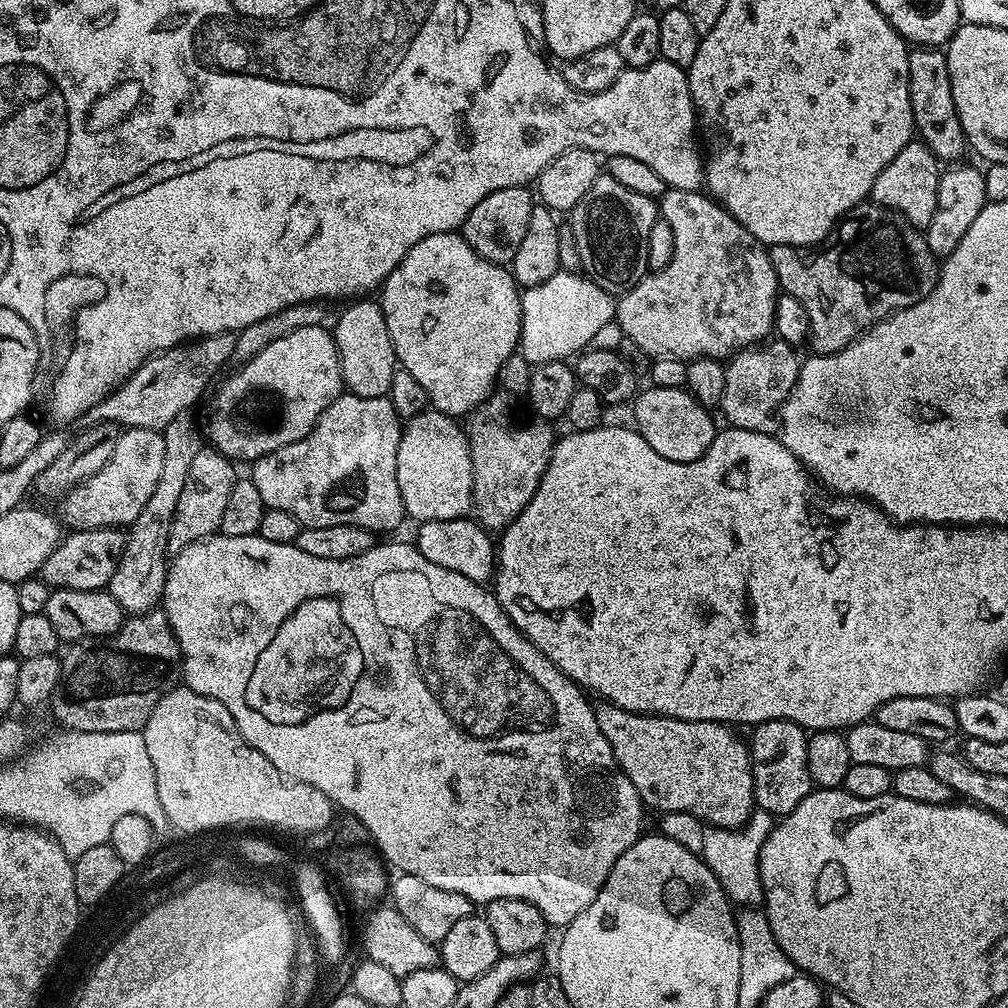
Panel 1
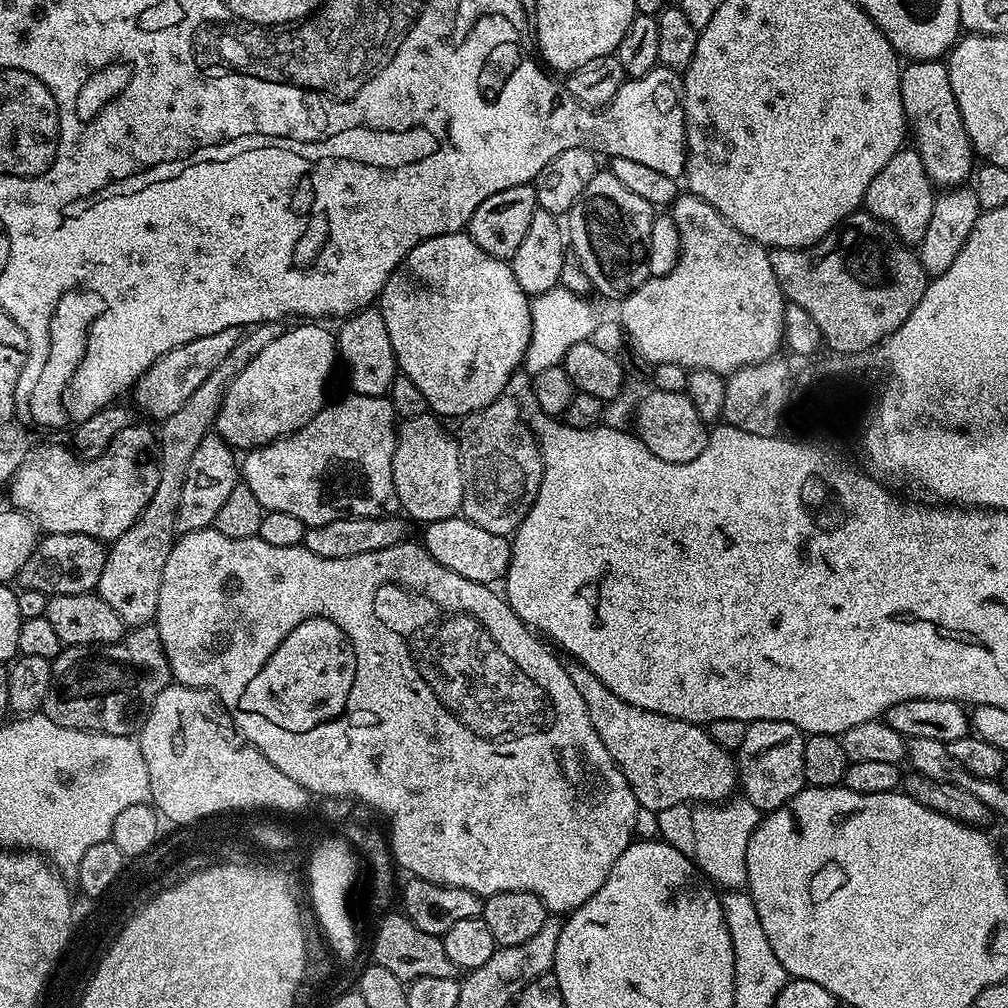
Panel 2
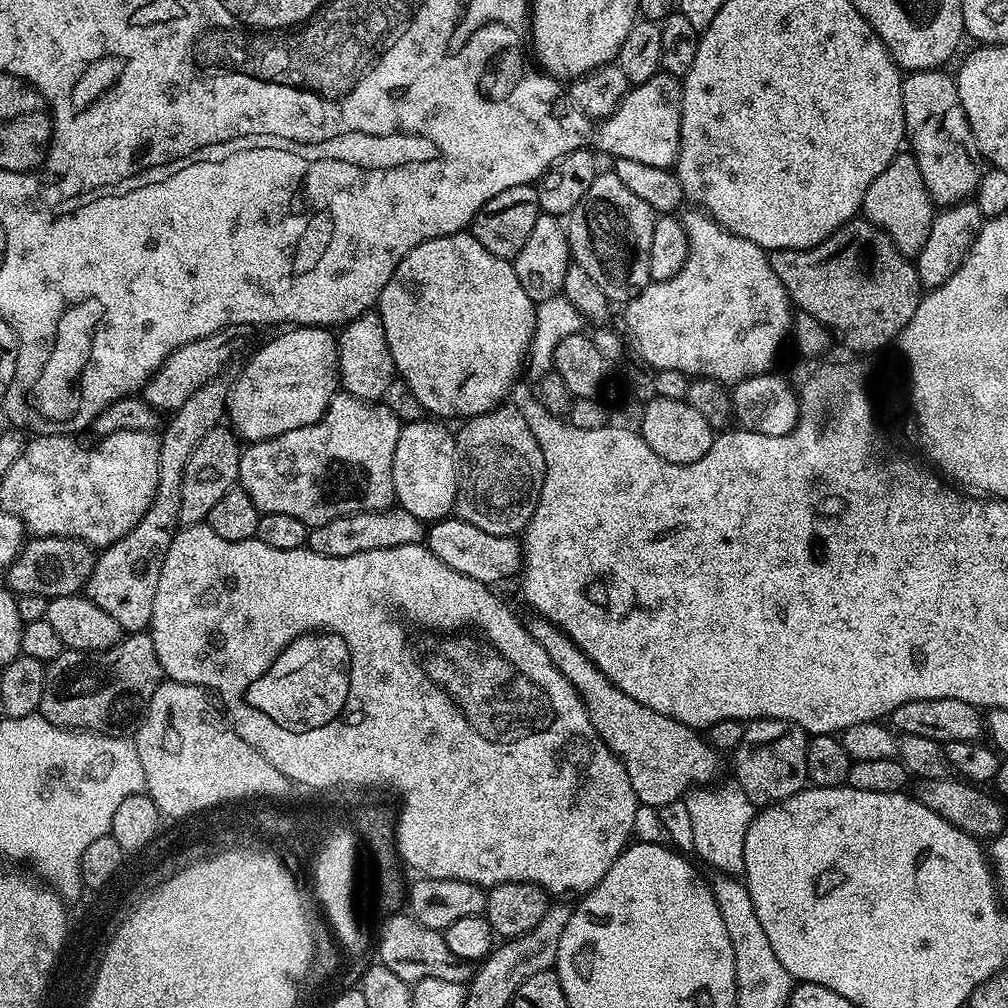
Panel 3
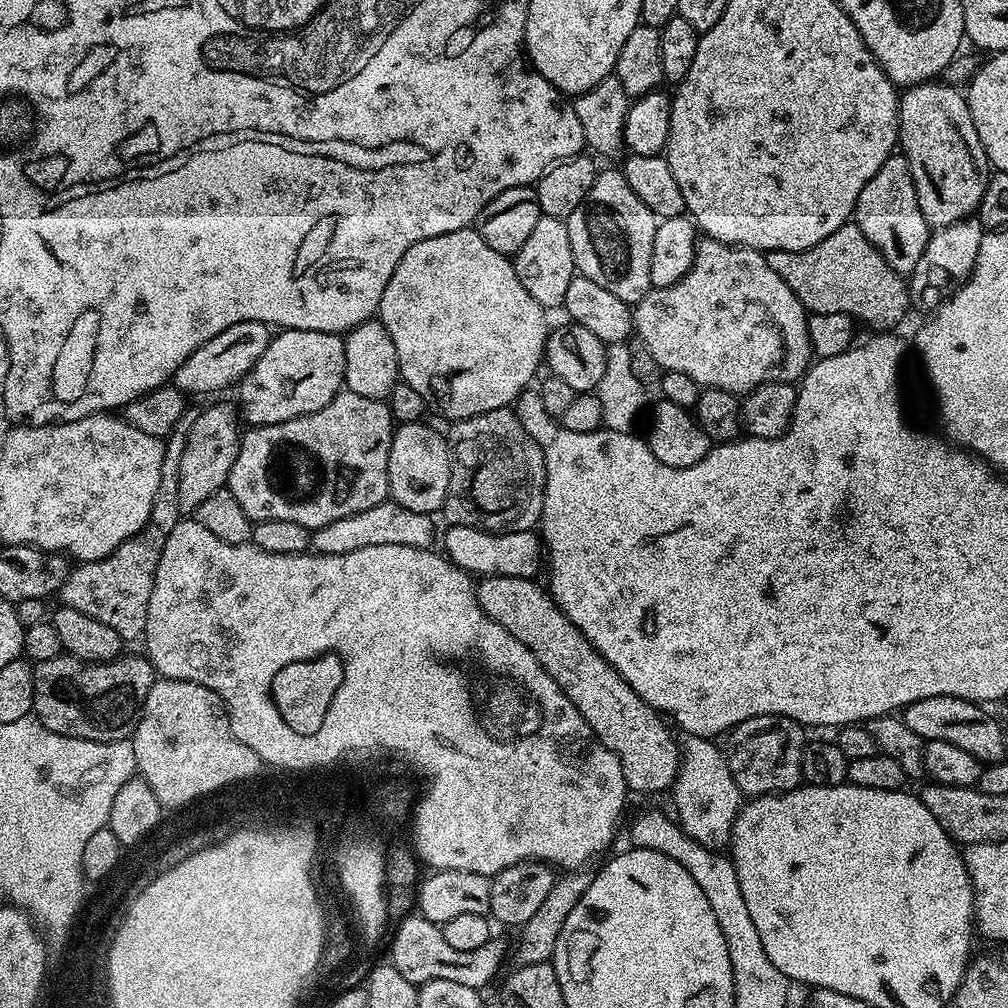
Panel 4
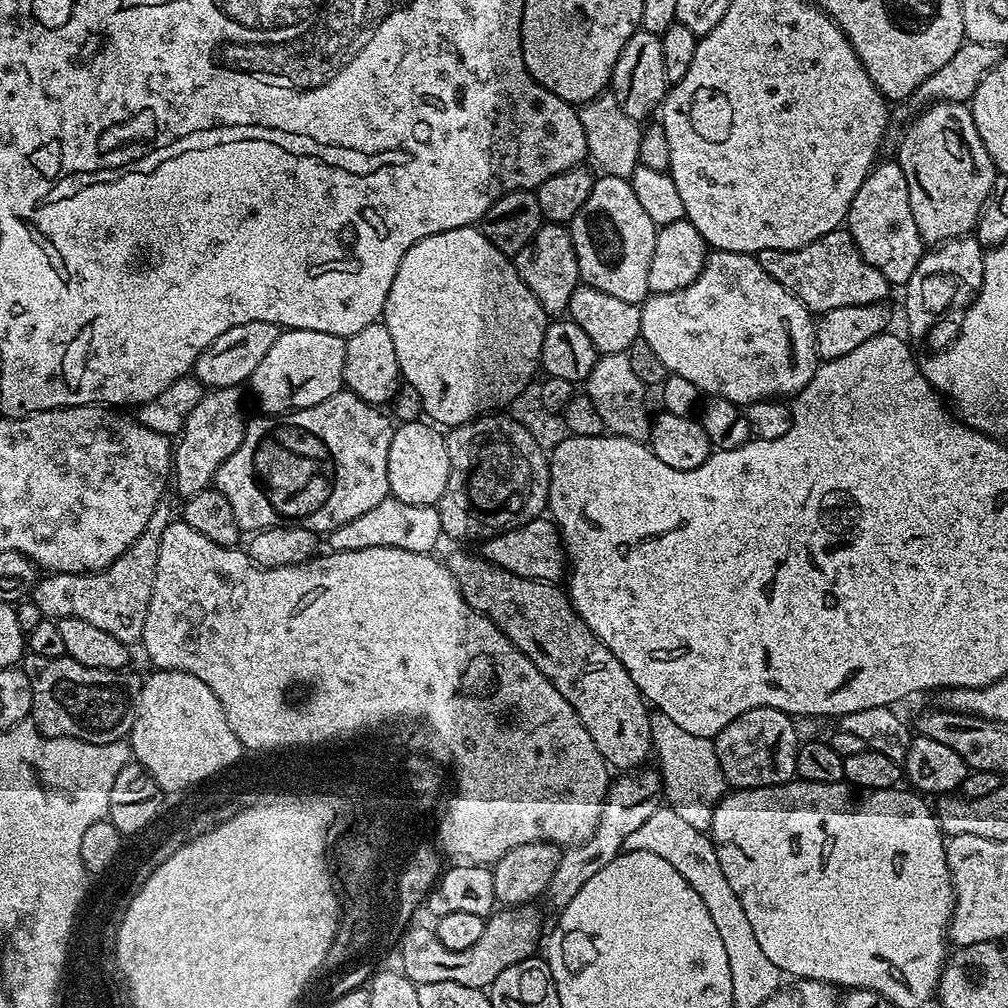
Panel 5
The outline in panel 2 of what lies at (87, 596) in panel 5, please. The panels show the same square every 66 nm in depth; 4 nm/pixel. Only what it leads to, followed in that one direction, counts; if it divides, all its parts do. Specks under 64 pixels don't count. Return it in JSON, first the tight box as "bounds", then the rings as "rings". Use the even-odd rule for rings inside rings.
{"bounds":[94,320,286,629],"rings":[[[271,320],[265,324],[251,325],[241,335],[238,346],[234,346],[234,350],[230,350],[230,354],[226,354],[226,358],[222,358],[222,362],[218,362],[218,366],[211,372],[210,378],[206,378],[206,382],[202,382],[202,386],[198,386],[198,390],[194,390],[194,394],[190,394],[190,398],[186,398],[186,402],[182,402],[182,407],[174,410],[174,414],[170,414],[170,418],[166,418],[159,425],[158,463],[160,469],[154,498],[150,498],[146,510],[142,510],[142,514],[138,514],[138,522],[134,522],[134,526],[130,526],[130,530],[126,530],[126,534],[111,541],[108,548],[108,561],[106,566],[102,566],[102,578],[98,578],[94,589],[95,595],[100,596],[102,602],[106,602],[106,606],[110,606],[129,629],[142,628],[156,619],[158,586],[162,586],[162,569],[166,566],[166,558],[170,558],[170,550],[178,535],[176,519],[178,518],[178,506],[182,502],[182,486],[186,482],[186,470],[190,466],[190,458],[194,458],[194,450],[198,450],[198,442],[202,442],[202,438],[213,431],[216,416],[220,412],[222,402],[226,398],[234,378],[238,378],[238,374],[242,374],[242,370],[246,370],[246,366],[250,366],[250,362],[254,358],[258,358],[258,354],[262,354],[262,350],[266,350],[266,346],[270,346],[270,342],[282,338],[285,331],[286,324],[283,320]]]}

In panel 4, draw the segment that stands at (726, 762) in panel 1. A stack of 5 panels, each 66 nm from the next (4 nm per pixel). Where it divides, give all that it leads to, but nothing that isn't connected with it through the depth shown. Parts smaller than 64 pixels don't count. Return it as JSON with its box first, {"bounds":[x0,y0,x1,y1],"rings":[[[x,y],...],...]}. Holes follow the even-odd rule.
{"bounds":[475,576,680,793],"rings":[[[486,576],[475,585],[476,597],[482,610],[490,614],[495,624],[501,624],[503,628],[510,630],[510,634],[514,634],[518,642],[522,642],[532,651],[546,674],[550,674],[550,678],[558,682],[566,698],[574,702],[578,714],[586,718],[590,730],[594,730],[596,737],[616,755],[628,783],[629,793],[667,793],[676,780],[676,771],[680,768],[680,749],[677,737],[672,737],[673,729],[666,723],[665,717],[644,703],[639,694],[621,678],[618,670],[614,670],[614,666],[610,666],[610,662],[606,662],[606,658],[598,654],[596,647],[576,629],[574,622],[570,622],[568,615],[552,599],[551,591],[544,589],[543,592],[536,583],[535,579],[522,576]]]}

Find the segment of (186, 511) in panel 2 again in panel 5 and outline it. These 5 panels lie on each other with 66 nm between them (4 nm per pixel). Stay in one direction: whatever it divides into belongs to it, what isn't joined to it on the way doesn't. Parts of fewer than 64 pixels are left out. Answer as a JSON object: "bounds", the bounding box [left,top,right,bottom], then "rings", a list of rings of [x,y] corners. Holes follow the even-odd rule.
{"bounds":[172,387,244,498],"rings":[[[239,387],[214,388],[205,391],[198,406],[190,410],[180,435],[174,444],[172,467],[174,469],[174,488],[187,498],[209,487],[216,479],[216,472],[230,454],[244,440],[244,396]]]}

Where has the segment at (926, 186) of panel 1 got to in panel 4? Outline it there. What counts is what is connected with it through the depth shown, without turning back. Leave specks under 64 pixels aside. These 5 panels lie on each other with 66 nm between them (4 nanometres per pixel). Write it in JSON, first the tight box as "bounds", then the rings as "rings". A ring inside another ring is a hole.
{"bounds":[854,154,930,274],"rings":[[[903,154],[888,156],[886,162],[882,162],[878,174],[874,174],[874,178],[870,178],[866,186],[862,186],[862,194],[858,194],[854,222],[882,254],[882,258],[890,262],[893,270],[901,274],[911,274],[914,266],[918,266],[918,258],[922,258],[922,250],[926,250],[930,225],[922,214],[922,206],[918,206],[910,162],[906,162]]]}

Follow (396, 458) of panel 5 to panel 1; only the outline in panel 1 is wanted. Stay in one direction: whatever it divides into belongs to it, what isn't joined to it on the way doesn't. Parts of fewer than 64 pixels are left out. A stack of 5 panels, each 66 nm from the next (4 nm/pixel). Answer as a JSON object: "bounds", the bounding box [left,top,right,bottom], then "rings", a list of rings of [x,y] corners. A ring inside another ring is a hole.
{"bounds":[398,410,472,522],"rings":[[[425,410],[403,425],[398,446],[398,490],[402,490],[404,511],[416,522],[458,520],[472,512],[472,463],[465,429],[445,412]]]}

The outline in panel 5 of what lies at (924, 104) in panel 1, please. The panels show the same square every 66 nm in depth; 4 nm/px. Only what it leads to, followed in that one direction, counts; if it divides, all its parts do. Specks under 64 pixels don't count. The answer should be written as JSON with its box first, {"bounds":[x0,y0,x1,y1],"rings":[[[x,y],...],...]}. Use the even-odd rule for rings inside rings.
{"bounds":[898,100,998,246],"rings":[[[941,100],[931,104],[913,120],[916,121],[909,126],[908,133],[900,140],[898,162],[902,166],[902,174],[906,174],[914,226],[918,226],[918,234],[928,246],[967,236],[975,229],[998,175],[990,154],[986,154],[986,146],[982,146],[982,138],[978,138],[978,126],[974,126],[971,107],[964,102]]]}

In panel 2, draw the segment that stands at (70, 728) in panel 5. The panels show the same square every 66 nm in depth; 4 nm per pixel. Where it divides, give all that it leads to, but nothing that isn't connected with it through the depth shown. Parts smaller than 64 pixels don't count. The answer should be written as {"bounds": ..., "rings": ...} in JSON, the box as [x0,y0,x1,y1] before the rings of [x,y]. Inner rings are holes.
{"bounds":[42,623,173,736],"rings":[[[150,623],[142,628],[131,629],[118,644],[101,644],[87,648],[65,647],[52,661],[52,681],[42,712],[58,726],[115,736],[132,736],[139,733],[140,725],[151,710],[154,698],[158,698],[158,694],[162,694],[162,690],[171,683],[173,679],[170,662],[158,638],[155,623]]]}

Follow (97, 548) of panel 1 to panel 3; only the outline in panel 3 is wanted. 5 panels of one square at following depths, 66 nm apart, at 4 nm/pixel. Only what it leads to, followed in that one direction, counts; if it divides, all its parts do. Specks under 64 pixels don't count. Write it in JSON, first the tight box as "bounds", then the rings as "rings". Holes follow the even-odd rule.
{"bounds":[6,536,95,596],"rings":[[[38,536],[29,539],[14,558],[6,573],[6,584],[16,596],[75,596],[83,589],[95,565],[94,549],[85,540],[69,536]]]}

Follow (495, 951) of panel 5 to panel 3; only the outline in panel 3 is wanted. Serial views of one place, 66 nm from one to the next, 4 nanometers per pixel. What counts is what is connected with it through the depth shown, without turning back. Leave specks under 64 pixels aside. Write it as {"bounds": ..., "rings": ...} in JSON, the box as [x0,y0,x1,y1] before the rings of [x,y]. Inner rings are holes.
{"bounds":[378,914,474,986],"rings":[[[408,914],[389,915],[384,922],[384,929],[380,932],[378,960],[390,970],[394,970],[398,978],[402,978],[410,986],[417,980],[426,978],[443,978],[446,982],[459,984],[471,981],[474,975],[473,965],[458,958],[458,954],[450,954],[445,949],[443,932],[435,932],[422,926]]]}

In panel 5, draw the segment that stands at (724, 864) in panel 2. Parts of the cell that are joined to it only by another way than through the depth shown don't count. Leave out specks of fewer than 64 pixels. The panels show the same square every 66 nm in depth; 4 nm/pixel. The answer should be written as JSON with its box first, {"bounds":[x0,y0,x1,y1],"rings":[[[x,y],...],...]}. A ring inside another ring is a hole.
{"bounds":[648,711,726,833],"rings":[[[653,711],[649,715],[648,721],[650,722],[654,756],[655,759],[660,759],[658,768],[662,775],[662,796],[667,807],[672,808],[674,814],[678,814],[679,817],[690,822],[695,829],[707,833],[712,826],[714,810],[720,799],[726,794],[726,781],[722,774],[722,766],[718,762],[715,743],[709,737],[689,734],[688,731],[682,730],[682,726],[678,726],[678,722],[673,722],[670,717],[661,712]]]}

